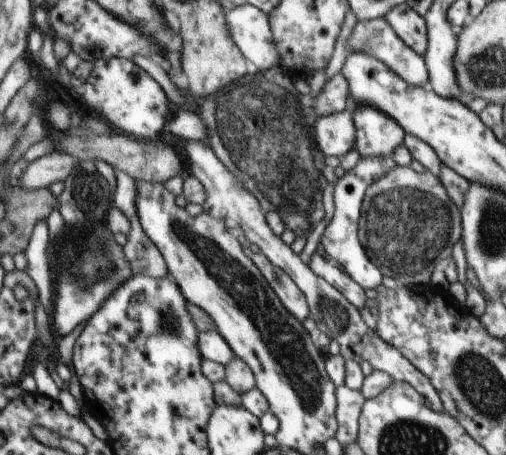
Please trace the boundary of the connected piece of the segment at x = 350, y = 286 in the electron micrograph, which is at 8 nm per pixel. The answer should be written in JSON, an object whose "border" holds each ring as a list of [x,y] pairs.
{"border":[[[315,253],[310,261],[310,269],[332,284],[352,305],[362,309],[366,305],[366,293],[364,288],[360,287],[345,271],[336,267],[333,262],[323,258],[320,253]]]}

